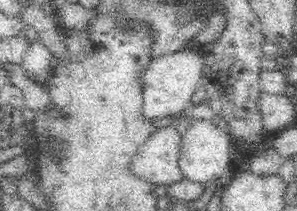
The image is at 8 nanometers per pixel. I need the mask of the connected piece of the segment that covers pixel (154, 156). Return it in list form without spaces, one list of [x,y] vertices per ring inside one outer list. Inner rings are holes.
[[[176,127],[156,129],[135,153],[131,170],[166,188],[184,178],[179,166],[181,149],[182,134]]]

